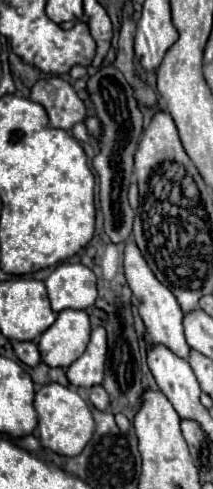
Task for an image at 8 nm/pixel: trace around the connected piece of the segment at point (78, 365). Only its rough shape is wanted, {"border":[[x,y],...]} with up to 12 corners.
{"border":[[91,332],[83,356],[67,368],[67,380],[83,388],[101,384],[107,334]]}

